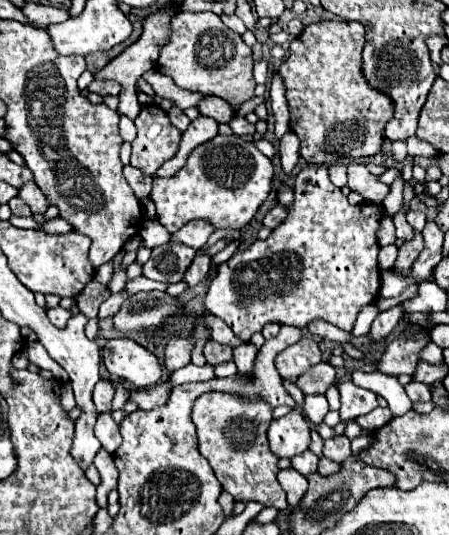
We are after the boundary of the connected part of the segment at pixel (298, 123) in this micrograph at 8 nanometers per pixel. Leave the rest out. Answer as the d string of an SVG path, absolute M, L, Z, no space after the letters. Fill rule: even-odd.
M318 21L290 43L290 53L282 61L278 73L286 81L286 99L290 107L290 129L300 139L300 155L310 165L330 165L340 157L368 157L380 151L384 139L384 123L392 117L392 101L380 91L368 89L360 75L360 51L364 47L364 27L356 21Z

